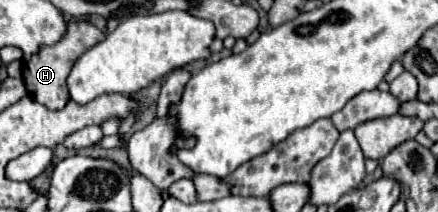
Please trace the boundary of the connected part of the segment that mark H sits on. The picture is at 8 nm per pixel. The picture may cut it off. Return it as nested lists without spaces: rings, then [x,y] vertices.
[[[86,20],[68,22],[66,34],[62,36],[60,42],[56,42],[52,46],[42,46],[36,54],[32,54],[30,60],[24,62],[22,78],[24,78],[28,96],[34,98],[36,102],[44,104],[50,110],[62,110],[66,106],[66,102],[70,100],[70,96],[66,92],[66,76],[70,74],[70,64],[74,64],[74,60],[78,60],[78,56],[82,56],[82,52],[86,52],[94,44],[102,42],[104,36],[106,34],[102,30],[98,30],[94,24],[90,24]]]

